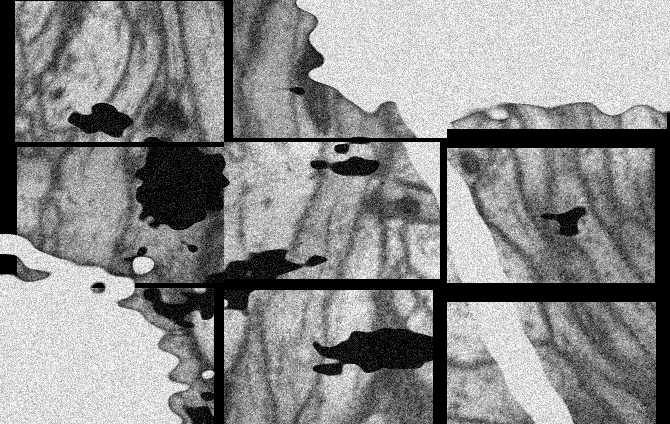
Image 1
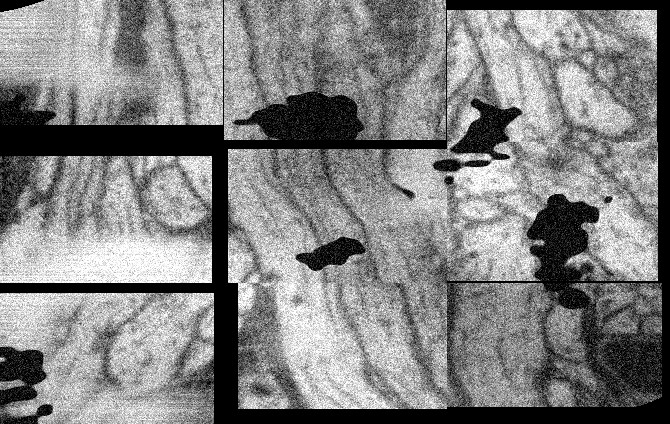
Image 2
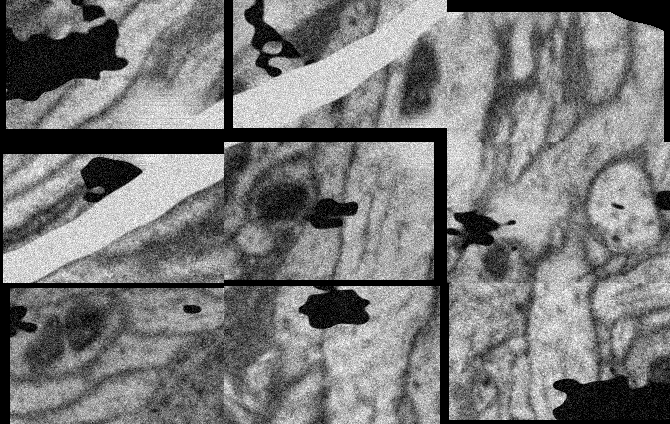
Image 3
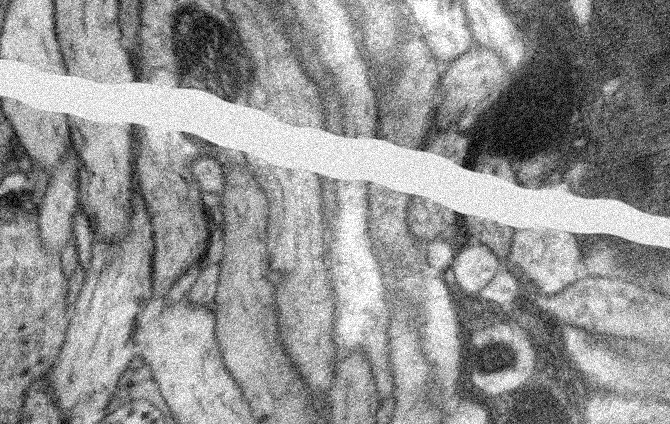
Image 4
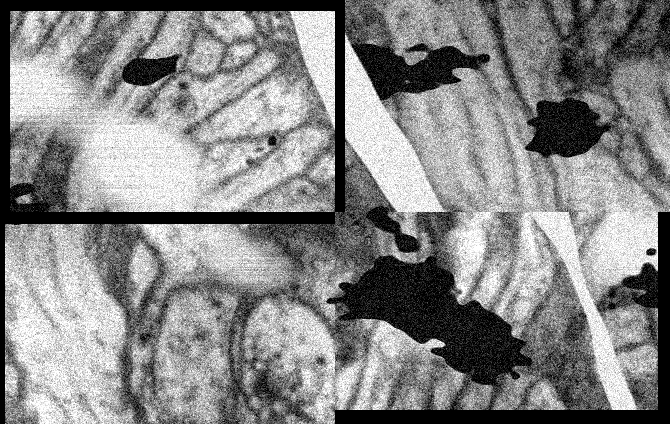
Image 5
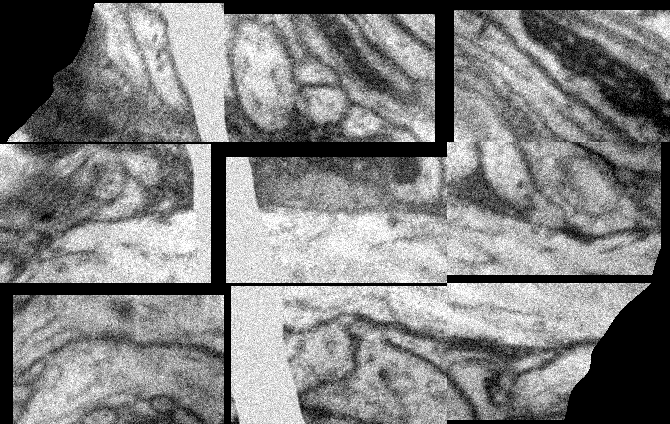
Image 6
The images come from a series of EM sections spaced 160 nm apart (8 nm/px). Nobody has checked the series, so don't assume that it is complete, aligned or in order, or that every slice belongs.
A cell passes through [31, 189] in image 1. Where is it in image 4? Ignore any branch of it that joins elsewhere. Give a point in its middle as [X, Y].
[58, 204]

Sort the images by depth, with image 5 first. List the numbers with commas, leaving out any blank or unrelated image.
5, 6, 3, 1, 2, 4

